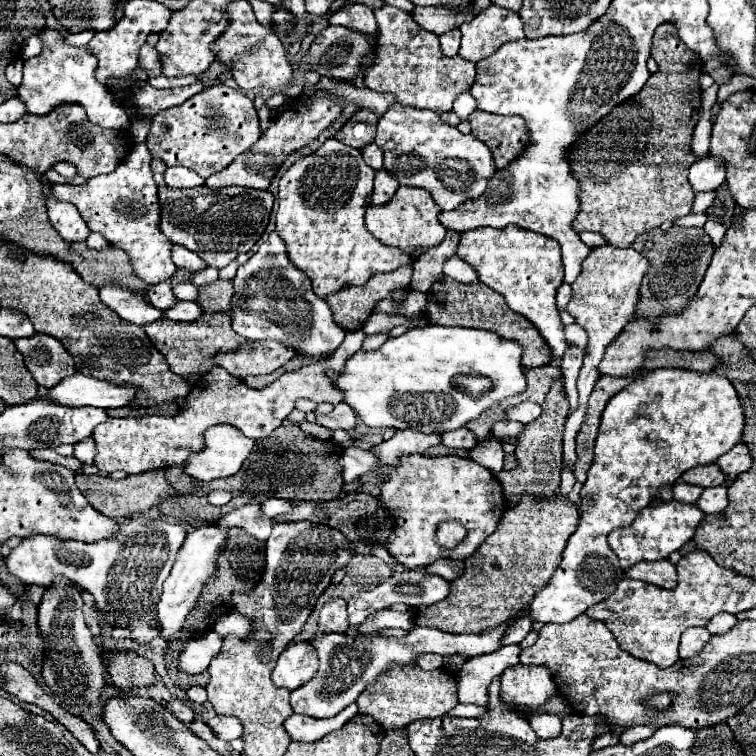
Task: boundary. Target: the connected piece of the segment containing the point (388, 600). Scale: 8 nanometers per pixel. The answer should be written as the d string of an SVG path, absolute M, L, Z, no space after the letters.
M404 570L404 572L394 572L388 580L384 580L380 586L376 586L374 590L368 590L368 592L360 592L358 596L354 596L350 602L348 602L348 618L350 618L350 624L352 626L358 626L362 624L362 620L366 620L370 614L378 612L378 610L384 610L388 608L390 604L396 604L396 602L404 602L408 606L414 606L414 608L420 608L420 606L432 606L440 600L444 600L450 592L450 582L448 580L442 580L442 576L434 576L434 574L428 574L424 570Z

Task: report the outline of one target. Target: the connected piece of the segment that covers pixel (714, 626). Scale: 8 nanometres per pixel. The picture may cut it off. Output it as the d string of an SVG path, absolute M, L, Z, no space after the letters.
M718 614L718 616L714 616L714 618L710 620L710 624L706 626L706 630L712 632L712 634L724 634L724 632L728 632L736 622L738 622L738 620L736 620L734 614Z

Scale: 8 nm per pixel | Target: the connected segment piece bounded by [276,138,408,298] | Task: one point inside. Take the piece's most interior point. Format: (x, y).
(322, 199)

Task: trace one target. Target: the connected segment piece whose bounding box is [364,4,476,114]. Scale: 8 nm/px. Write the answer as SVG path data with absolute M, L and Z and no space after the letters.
M384 6L374 12L380 28L374 66L366 72L364 84L374 92L390 92L398 104L426 108L436 114L450 112L458 94L466 92L474 82L474 64L460 56L448 58L442 54L438 36L418 28L408 12L394 6Z

